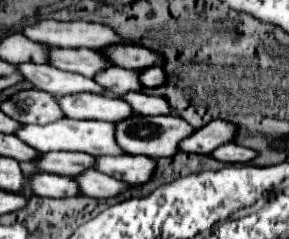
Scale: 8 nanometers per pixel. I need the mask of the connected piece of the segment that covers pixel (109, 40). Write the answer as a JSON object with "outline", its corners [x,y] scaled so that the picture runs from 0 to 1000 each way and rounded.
{"outline":[[[156,79],[87,113],[80,138],[114,172],[176,197],[370,205],[391,188],[433,188],[433,163],[419,163],[419,146],[405,146],[384,113],[363,113],[349,96],[301,96],[301,88],[211,96],[211,88]]]}

